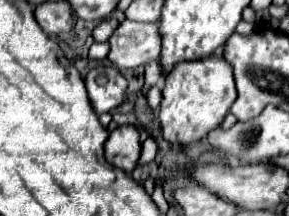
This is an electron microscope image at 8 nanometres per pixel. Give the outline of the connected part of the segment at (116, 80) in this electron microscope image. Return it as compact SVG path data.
M97 64L87 72L85 86L93 110L97 114L103 114L103 112L111 112L125 100L127 80L115 66Z

